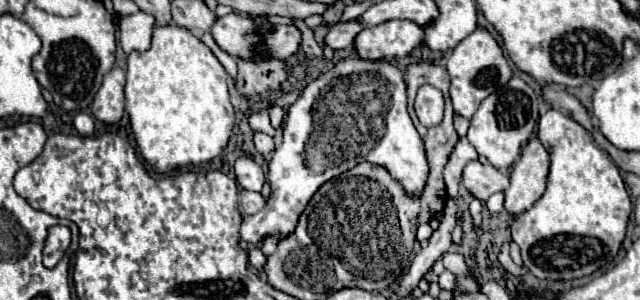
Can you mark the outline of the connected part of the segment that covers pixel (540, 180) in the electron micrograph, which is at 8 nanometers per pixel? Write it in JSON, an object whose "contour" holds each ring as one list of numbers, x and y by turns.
{"contour":[[537,137,529,139,525,145,521,159,513,165,511,185,505,193,505,211,513,217,531,209,533,203,543,195,545,181,549,173,549,155]]}

